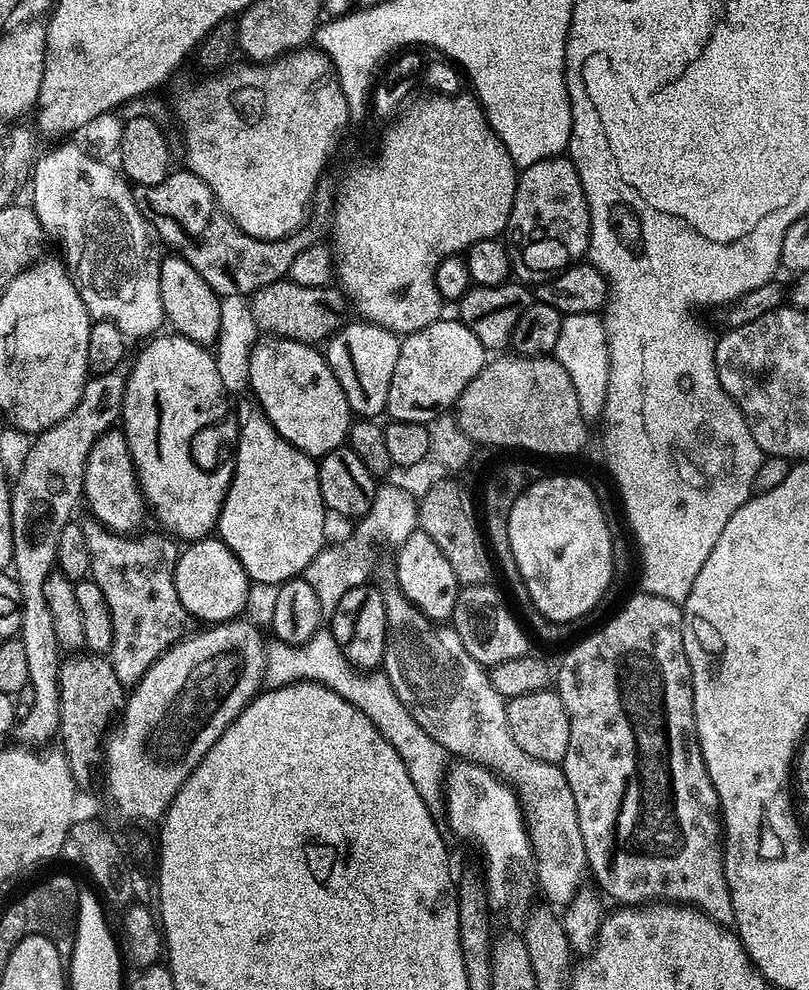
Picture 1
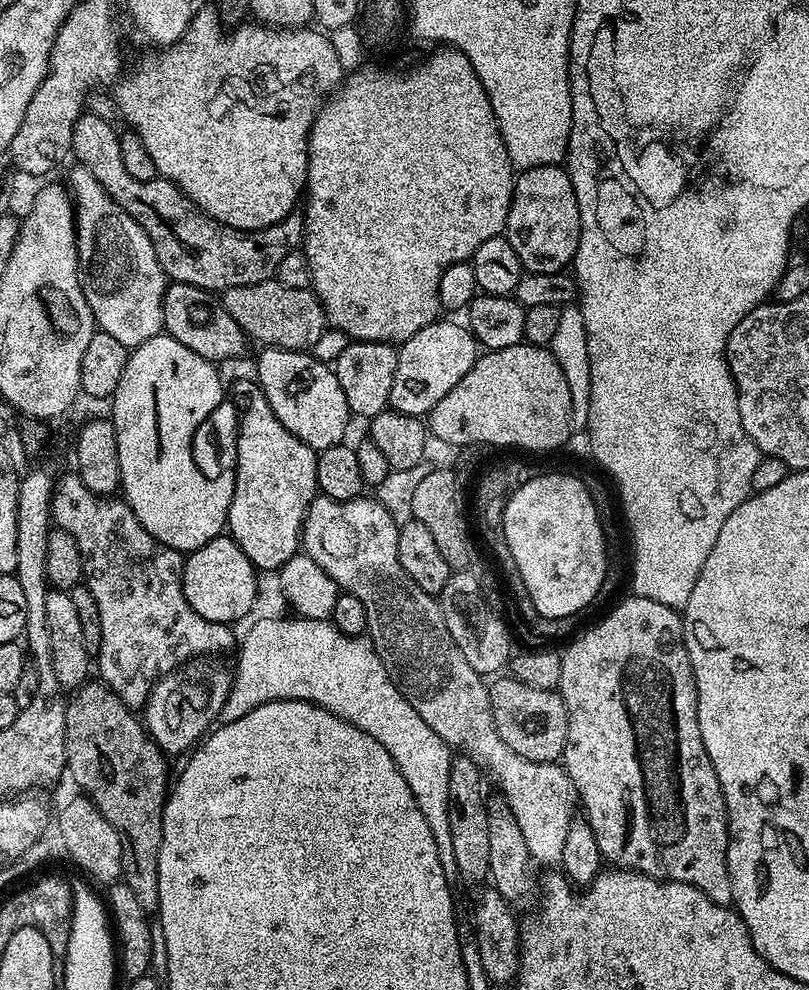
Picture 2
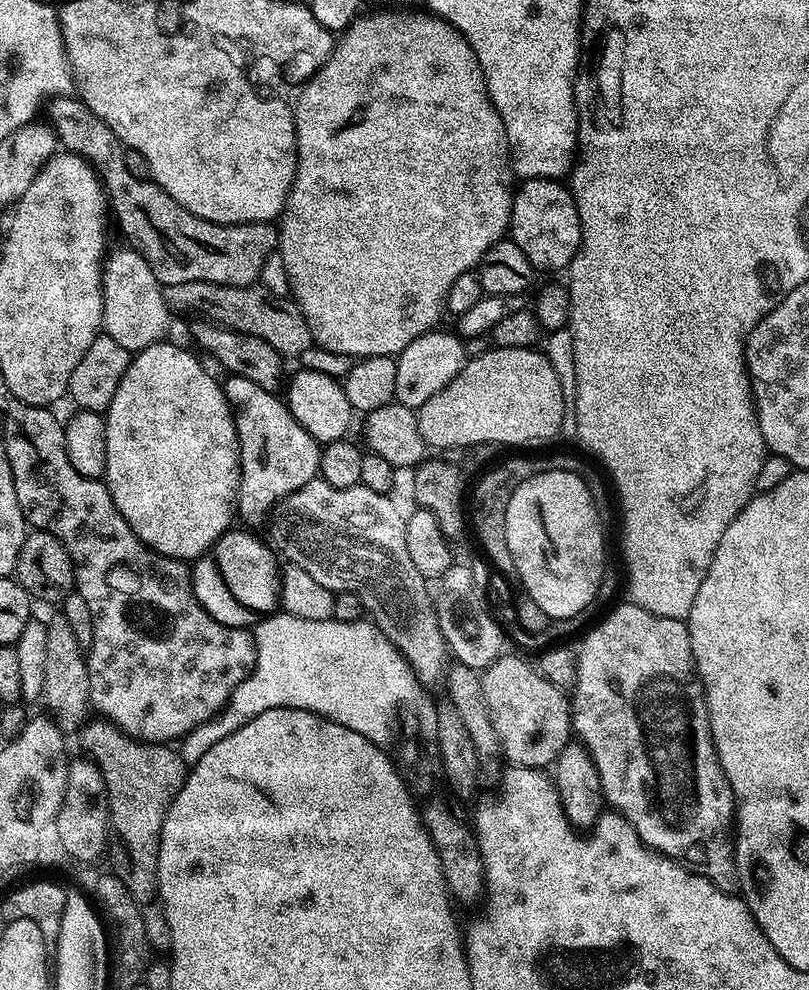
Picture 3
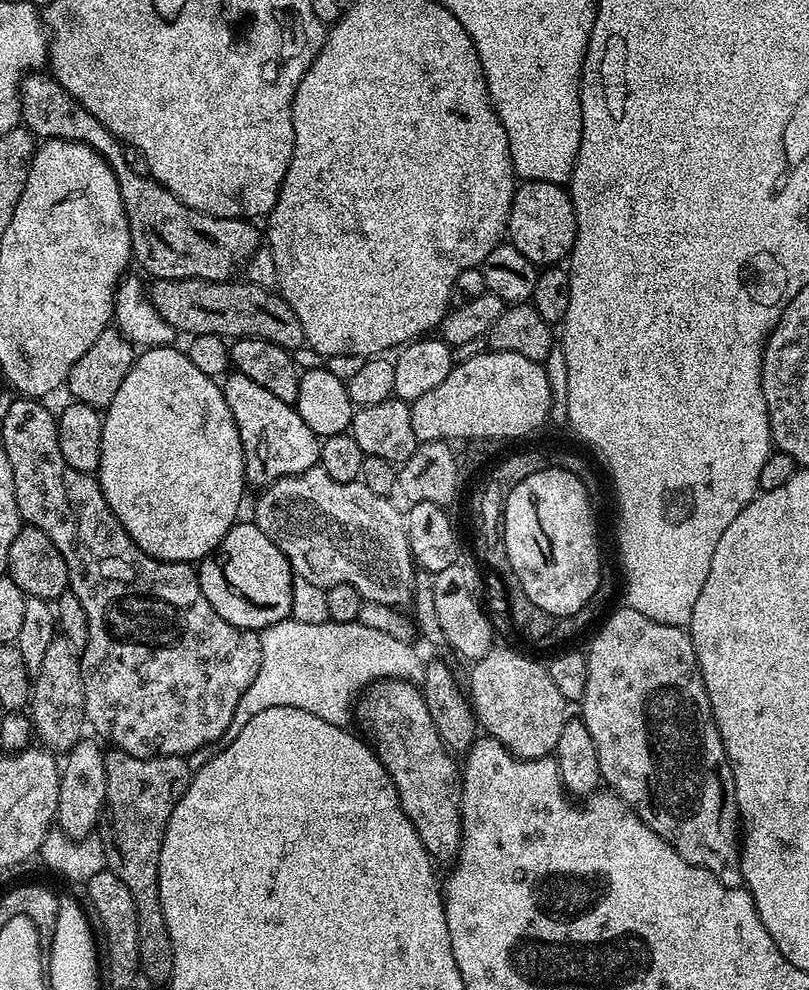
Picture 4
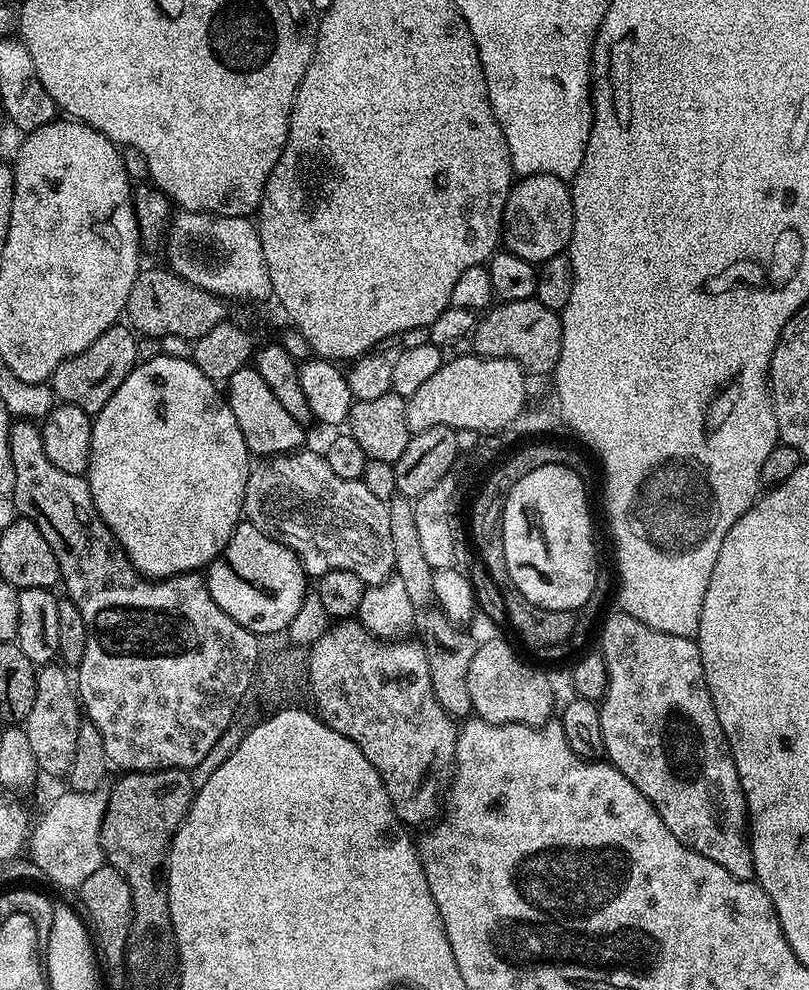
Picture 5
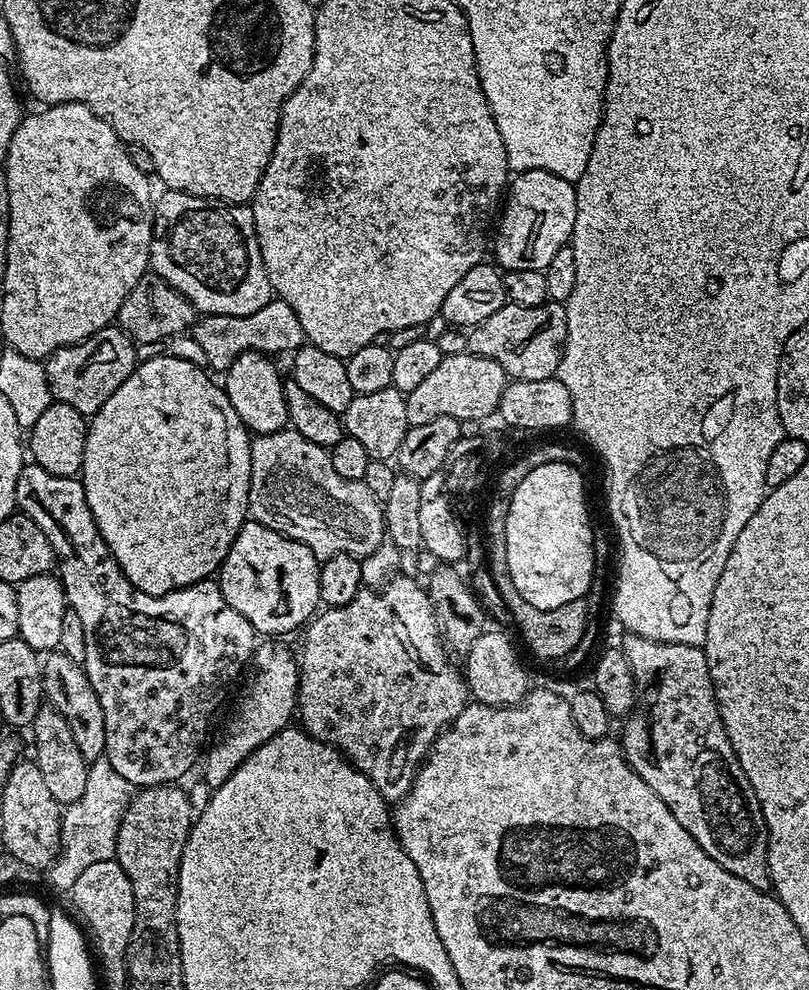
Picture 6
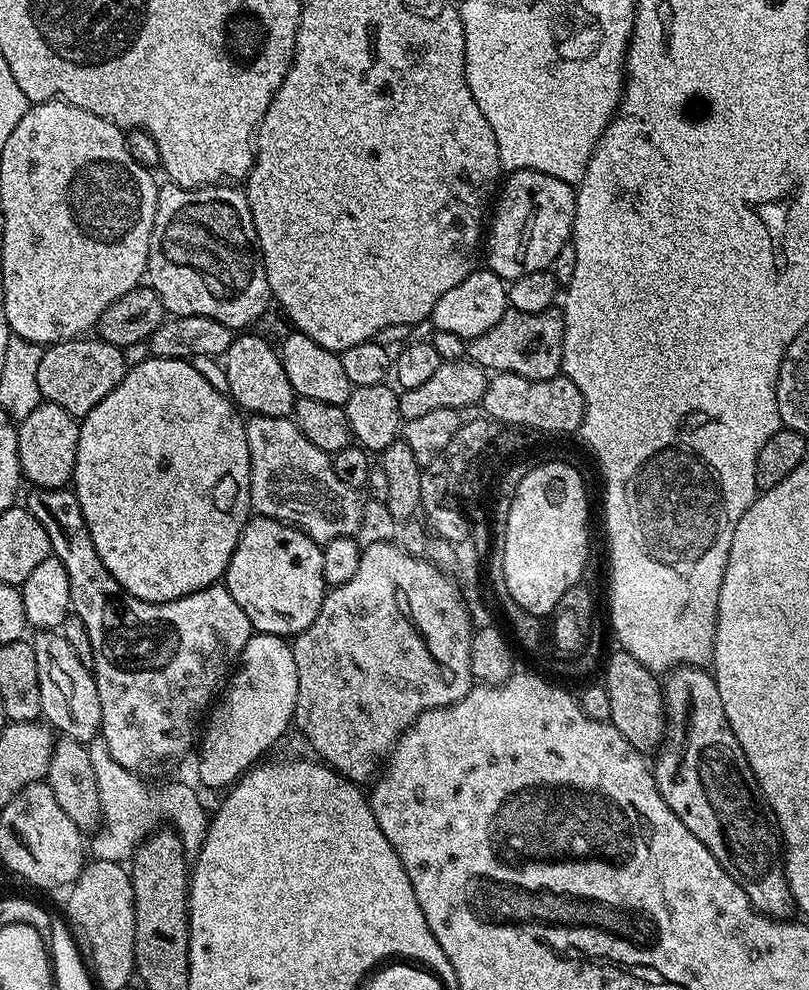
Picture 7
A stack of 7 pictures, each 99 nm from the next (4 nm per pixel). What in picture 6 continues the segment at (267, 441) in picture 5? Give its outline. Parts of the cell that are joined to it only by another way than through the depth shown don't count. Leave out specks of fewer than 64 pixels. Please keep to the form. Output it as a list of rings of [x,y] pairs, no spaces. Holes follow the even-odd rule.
[[[244,352],[223,373],[222,387],[230,398],[230,406],[234,406],[234,414],[238,414],[249,433],[256,436],[269,436],[275,432],[283,432],[289,427],[286,398],[284,397],[285,377],[280,376],[271,355],[262,352]]]

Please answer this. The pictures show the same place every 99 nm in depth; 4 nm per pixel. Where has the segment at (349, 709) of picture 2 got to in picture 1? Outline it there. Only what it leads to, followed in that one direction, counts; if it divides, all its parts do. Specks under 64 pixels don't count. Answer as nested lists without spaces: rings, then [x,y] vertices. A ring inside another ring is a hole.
[[[328,630],[316,631],[308,641],[298,645],[284,644],[273,639],[264,650],[264,684],[281,688],[295,684],[297,680],[313,680],[325,684],[330,690],[334,690],[334,694],[358,706],[358,710],[362,710],[362,714],[366,714],[366,718],[374,722],[382,738],[386,738],[386,742],[390,742],[390,746],[398,750],[398,758],[402,758],[406,774],[410,774],[410,782],[414,782],[414,790],[418,790],[433,816],[440,818],[445,815],[444,778],[450,767],[450,753],[441,744],[434,742],[434,738],[430,738],[430,734],[426,734],[426,730],[422,730],[418,722],[414,722],[402,698],[394,694],[394,686],[390,686],[390,678],[383,670],[354,668],[340,653],[338,642]]]

